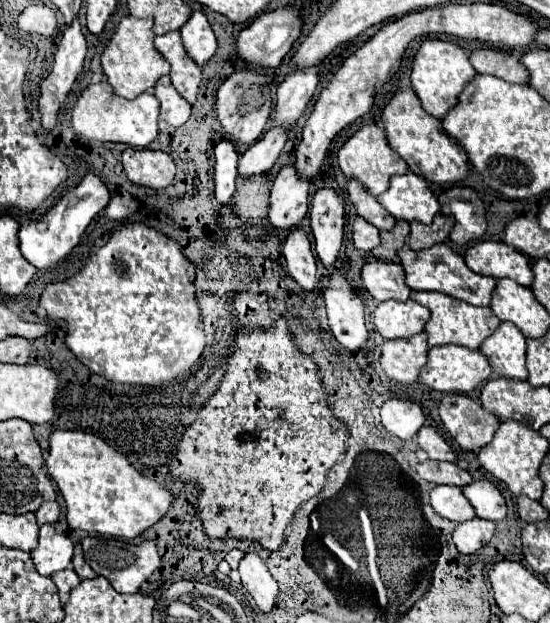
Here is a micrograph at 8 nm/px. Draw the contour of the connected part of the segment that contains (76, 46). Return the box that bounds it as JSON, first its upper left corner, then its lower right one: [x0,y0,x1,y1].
[39,17,87,131]

